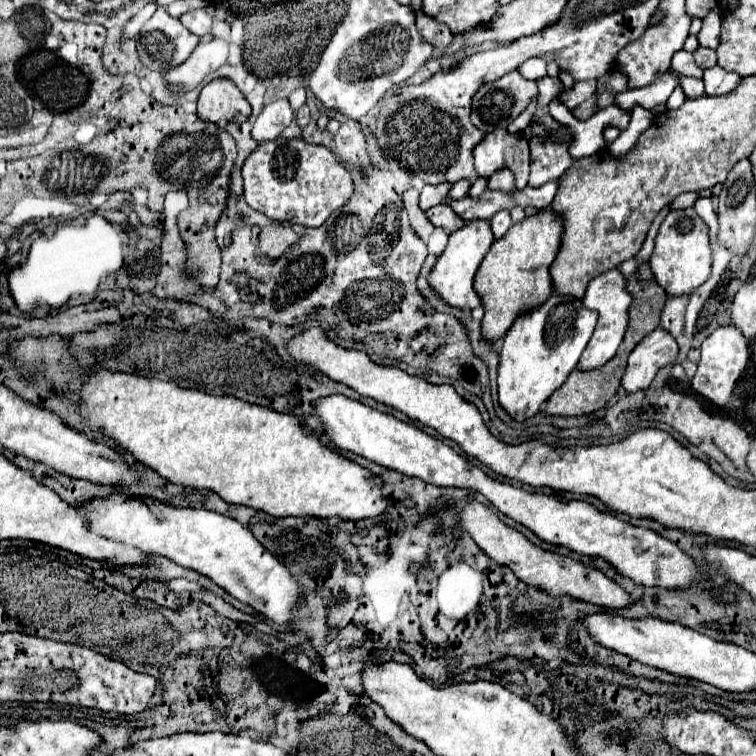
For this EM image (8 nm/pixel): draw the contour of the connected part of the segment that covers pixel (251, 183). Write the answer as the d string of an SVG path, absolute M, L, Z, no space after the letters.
M277 137L261 143L243 163L245 201L255 211L273 221L321 227L325 219L339 209L353 193L351 173L323 145L311 145L303 139Z

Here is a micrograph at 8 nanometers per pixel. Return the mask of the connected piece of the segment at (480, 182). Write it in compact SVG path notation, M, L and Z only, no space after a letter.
M475 177L475 179L473 179L473 185L471 185L471 189L469 189L469 197L471 197L471 199L477 199L477 197L481 197L485 191L487 191L487 177Z

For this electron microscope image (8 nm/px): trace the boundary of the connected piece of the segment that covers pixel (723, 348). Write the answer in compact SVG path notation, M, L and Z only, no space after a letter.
M721 325L717 327L701 345L701 359L695 377L691 379L693 389L703 395L705 399L713 401L715 405L727 405L733 387L741 375L741 371L747 367L749 361L749 341L735 329L735 325Z

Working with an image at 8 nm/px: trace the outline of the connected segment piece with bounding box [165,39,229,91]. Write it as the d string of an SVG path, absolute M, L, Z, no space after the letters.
M221 39L199 43L185 63L181 63L179 67L165 73L165 79L173 87L181 85L185 91L191 91L211 71L215 71L217 67L227 63L227 53L229 53L229 45L225 41L221 41Z

